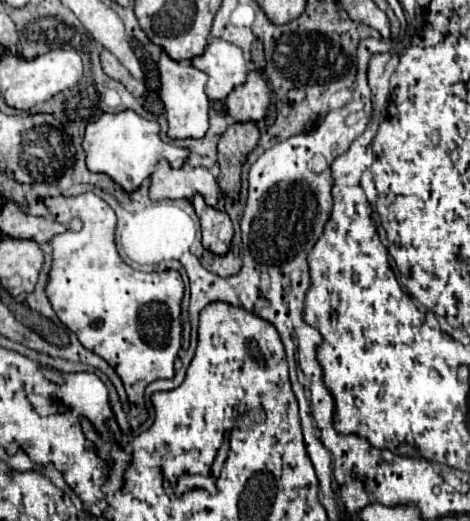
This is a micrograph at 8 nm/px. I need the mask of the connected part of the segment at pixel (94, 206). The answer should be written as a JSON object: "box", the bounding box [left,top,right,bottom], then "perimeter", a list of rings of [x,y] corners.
{"box":[45,192,183,424],"perimeter":[[[93,192],[79,196],[53,196],[45,206],[57,222],[81,220],[81,230],[53,236],[53,266],[47,296],[59,320],[77,334],[79,342],[101,356],[125,384],[135,424],[145,422],[143,392],[159,378],[173,378],[173,362],[181,348],[179,306],[183,280],[177,270],[139,272],[125,264],[115,246],[115,212]]]}

